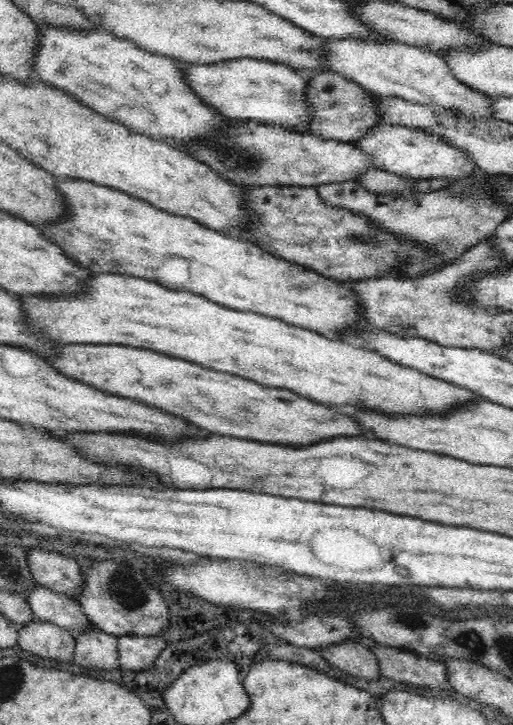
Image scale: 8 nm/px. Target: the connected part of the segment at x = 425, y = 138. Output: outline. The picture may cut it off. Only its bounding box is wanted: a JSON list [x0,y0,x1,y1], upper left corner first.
[351,122,475,178]

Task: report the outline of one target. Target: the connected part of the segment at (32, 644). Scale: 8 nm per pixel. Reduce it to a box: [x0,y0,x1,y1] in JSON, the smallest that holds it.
[18,618,76,662]

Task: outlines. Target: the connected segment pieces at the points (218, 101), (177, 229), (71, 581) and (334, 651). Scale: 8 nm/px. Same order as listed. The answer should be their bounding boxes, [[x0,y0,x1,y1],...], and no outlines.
[[177,58,309,133],[34,177,366,337],[24,547,84,599],[316,638,381,681]]

